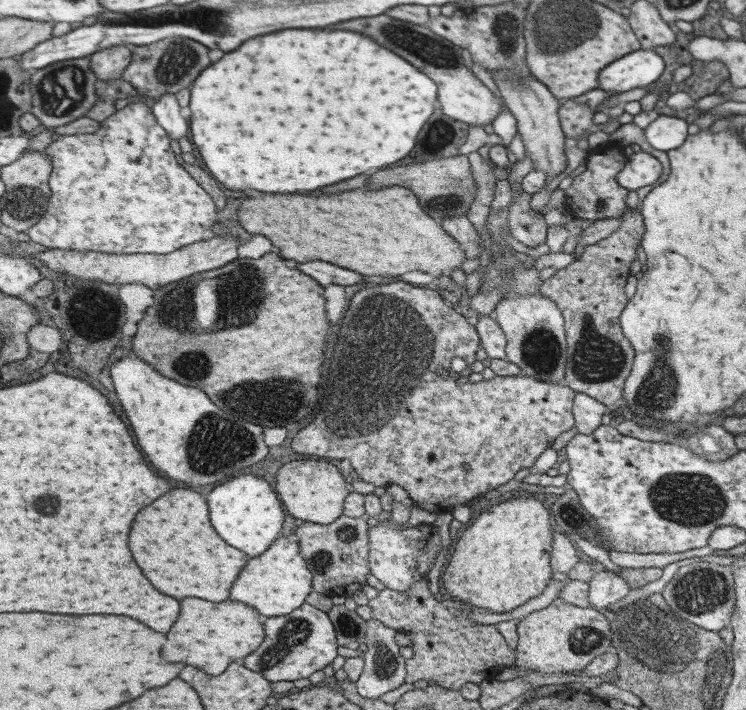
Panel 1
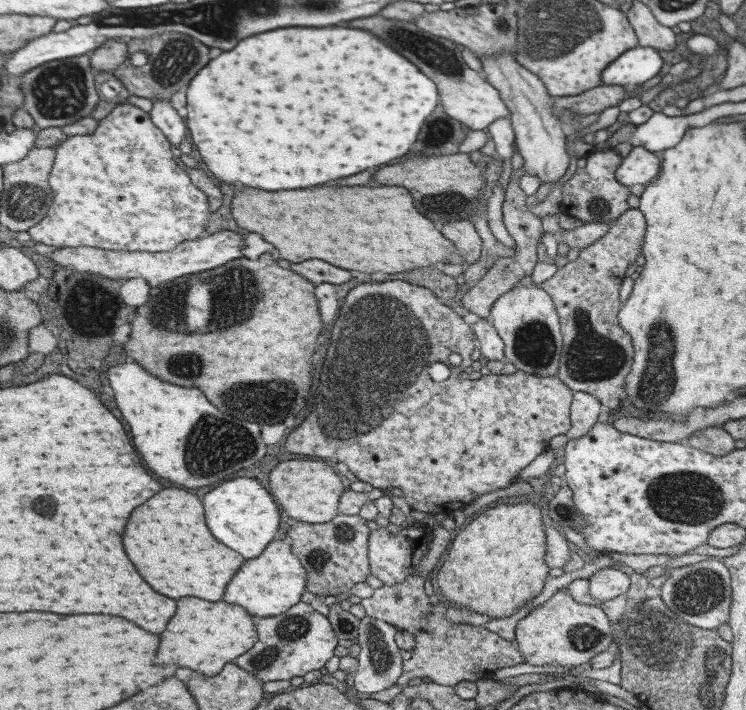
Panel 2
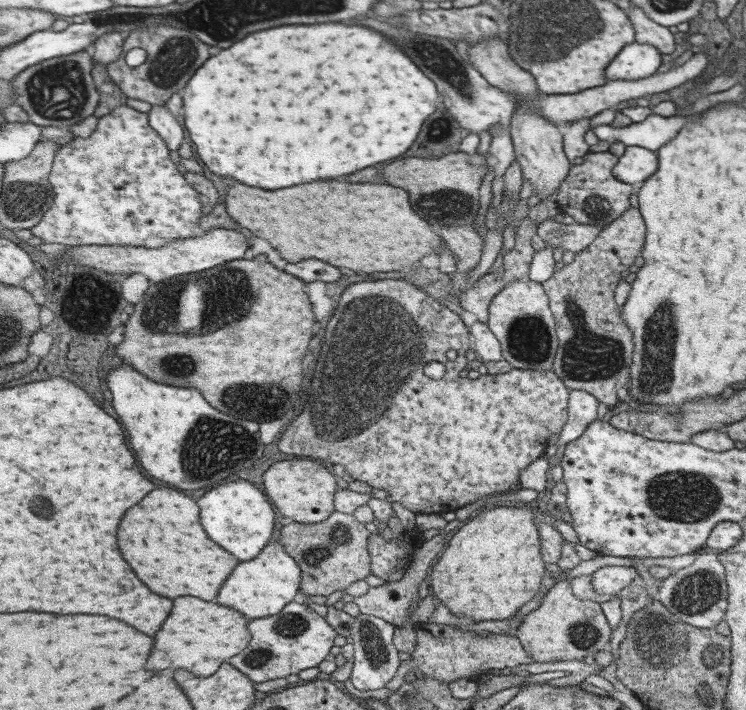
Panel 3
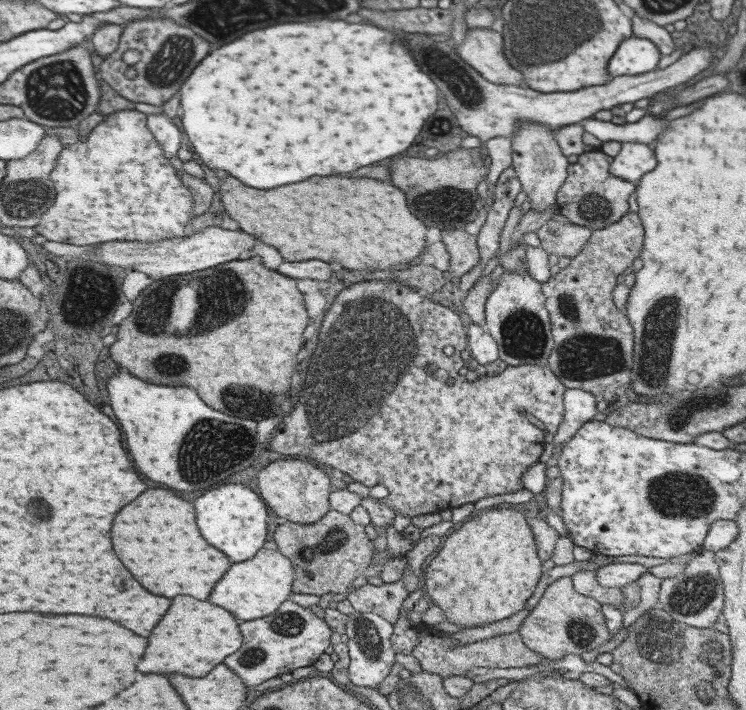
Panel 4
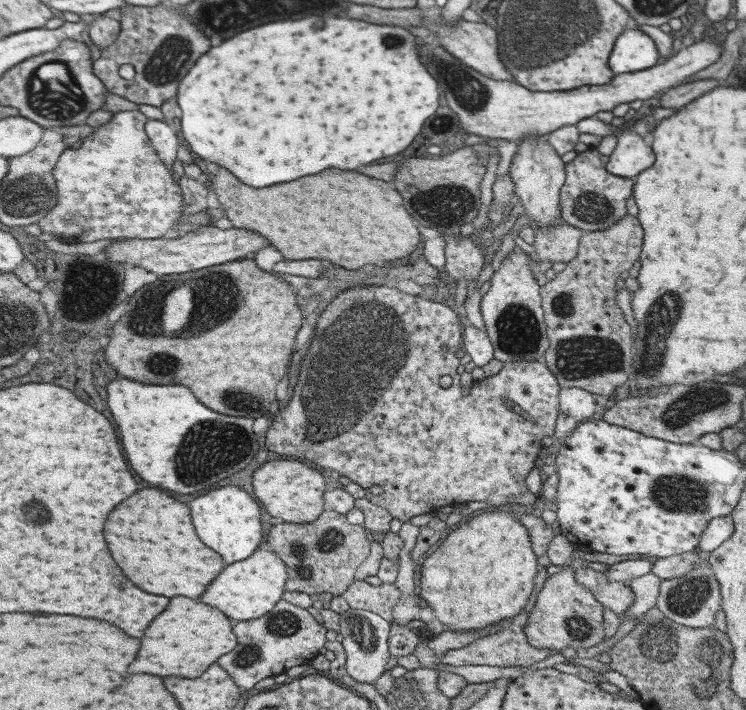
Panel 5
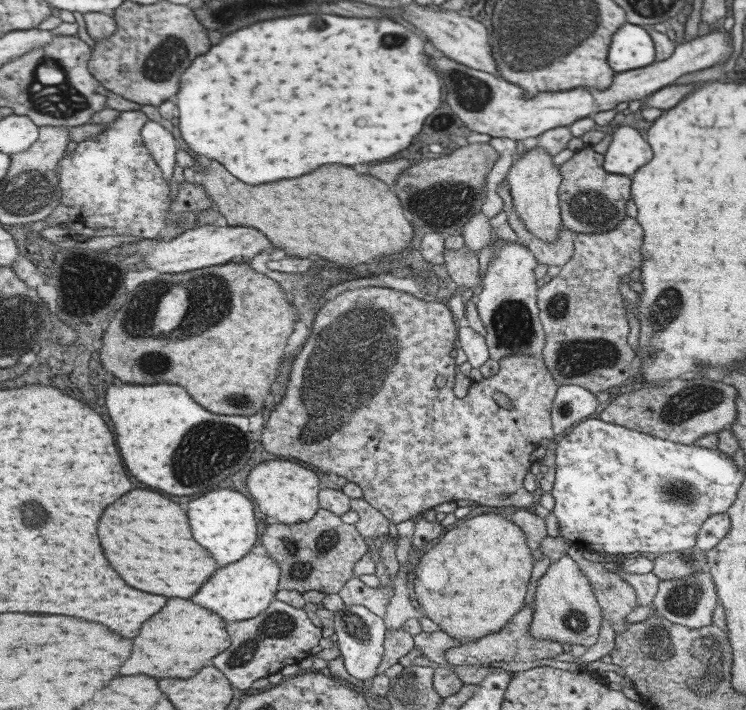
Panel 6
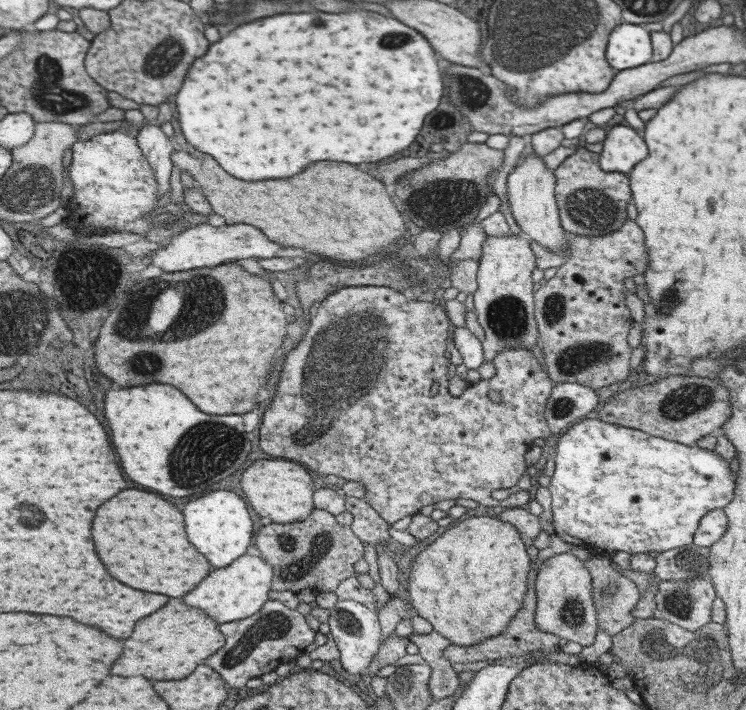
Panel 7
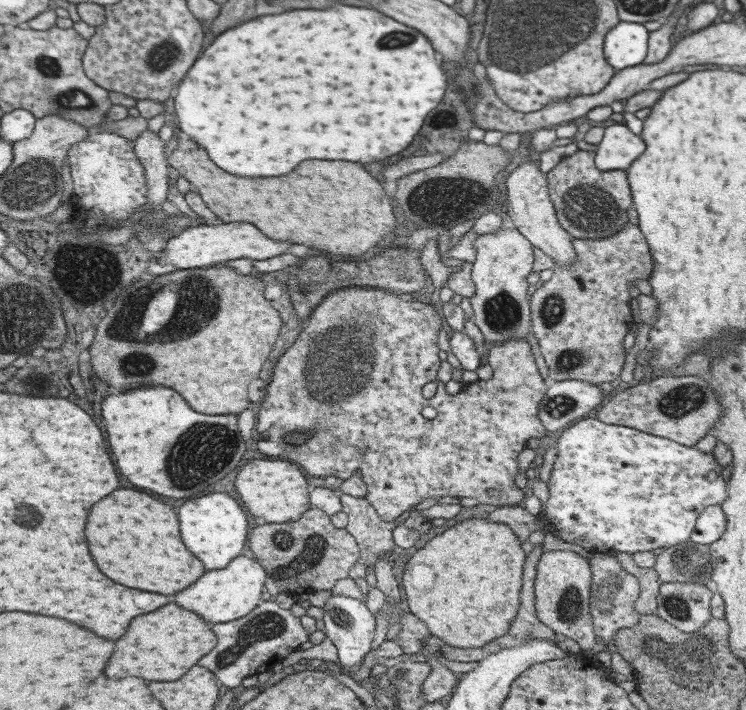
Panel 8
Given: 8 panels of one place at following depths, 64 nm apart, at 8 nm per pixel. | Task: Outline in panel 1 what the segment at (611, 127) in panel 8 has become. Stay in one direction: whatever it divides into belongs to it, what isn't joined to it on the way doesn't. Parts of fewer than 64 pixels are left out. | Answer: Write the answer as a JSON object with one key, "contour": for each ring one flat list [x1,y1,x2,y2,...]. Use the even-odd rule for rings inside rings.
{"contour":[[639,151,630,155,629,163,625,163,618,174,618,181,625,189,636,191,657,182,660,174,659,161,647,152]]}

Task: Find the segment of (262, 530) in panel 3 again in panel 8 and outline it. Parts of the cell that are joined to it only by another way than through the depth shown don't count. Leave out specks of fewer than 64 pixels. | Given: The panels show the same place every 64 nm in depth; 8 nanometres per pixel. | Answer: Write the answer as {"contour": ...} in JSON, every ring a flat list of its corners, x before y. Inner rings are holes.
{"contour":[[215,492,215,494,189,500,179,508,179,516,181,516,181,530,183,530,181,536,185,536,185,544,189,544,193,556,201,556,201,564,205,564,205,568,209,570,225,568,243,550,245,536,247,536,245,514,241,512,239,504,227,494]]}

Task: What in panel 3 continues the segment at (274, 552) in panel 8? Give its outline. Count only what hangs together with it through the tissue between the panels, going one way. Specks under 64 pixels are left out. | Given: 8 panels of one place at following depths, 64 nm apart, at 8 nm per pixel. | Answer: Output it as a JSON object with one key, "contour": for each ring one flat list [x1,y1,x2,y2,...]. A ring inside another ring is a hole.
{"contour":[[333,511,323,523,300,524,289,521,279,530,278,544,300,566,300,592,319,600,331,592,345,590,351,583,370,574,368,531,352,515]]}

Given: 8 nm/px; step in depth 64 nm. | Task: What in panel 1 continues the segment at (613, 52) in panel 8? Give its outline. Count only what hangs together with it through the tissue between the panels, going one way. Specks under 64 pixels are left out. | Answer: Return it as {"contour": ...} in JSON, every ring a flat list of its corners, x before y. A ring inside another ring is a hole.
{"contour":[[639,49,621,60,613,60,605,72,601,72,601,90,613,94,649,87,663,72,661,58,652,50]]}

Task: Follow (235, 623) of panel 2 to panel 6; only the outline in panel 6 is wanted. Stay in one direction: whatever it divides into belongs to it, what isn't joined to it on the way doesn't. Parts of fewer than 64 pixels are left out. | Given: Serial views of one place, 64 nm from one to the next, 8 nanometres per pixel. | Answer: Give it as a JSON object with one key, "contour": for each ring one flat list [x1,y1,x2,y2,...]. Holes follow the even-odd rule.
{"contour":[[171,598,169,604,153,618,141,636,133,640,133,656,121,668,123,676,147,674,153,678,189,678,205,664,210,664,215,656,232,646,232,638,226,629,227,622,221,616,211,614,205,608,195,606,191,600]]}

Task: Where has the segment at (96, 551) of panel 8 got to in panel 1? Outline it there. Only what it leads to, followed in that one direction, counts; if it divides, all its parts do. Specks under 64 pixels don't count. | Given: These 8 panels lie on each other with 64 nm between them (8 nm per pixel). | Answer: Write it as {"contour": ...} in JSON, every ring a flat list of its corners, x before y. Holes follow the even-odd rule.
{"contour":[[187,488,171,490,155,504,149,504,149,508,143,508,137,524,133,524,129,544,133,544,133,556,137,556,137,564,145,568,145,576,149,576,161,592,177,596,177,600,187,596,209,602,225,600,231,582,249,558,241,550,221,542,209,526,205,500]]}

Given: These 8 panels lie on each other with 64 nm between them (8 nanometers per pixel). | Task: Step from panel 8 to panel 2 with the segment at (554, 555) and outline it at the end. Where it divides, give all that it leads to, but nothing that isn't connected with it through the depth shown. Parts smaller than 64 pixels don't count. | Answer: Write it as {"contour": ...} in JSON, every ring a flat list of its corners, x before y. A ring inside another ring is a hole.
{"contour":[[566,588,555,592,542,605,533,607,517,621,514,633,523,664,533,666,579,666,611,646,611,626,599,606,573,601]]}

